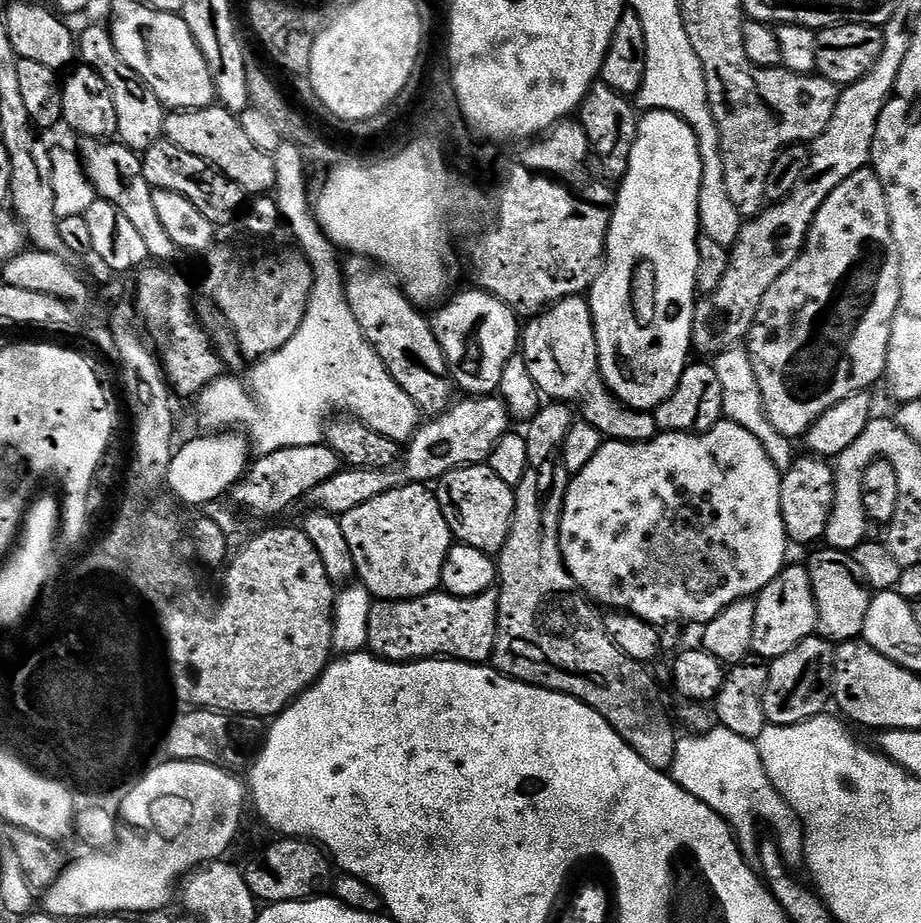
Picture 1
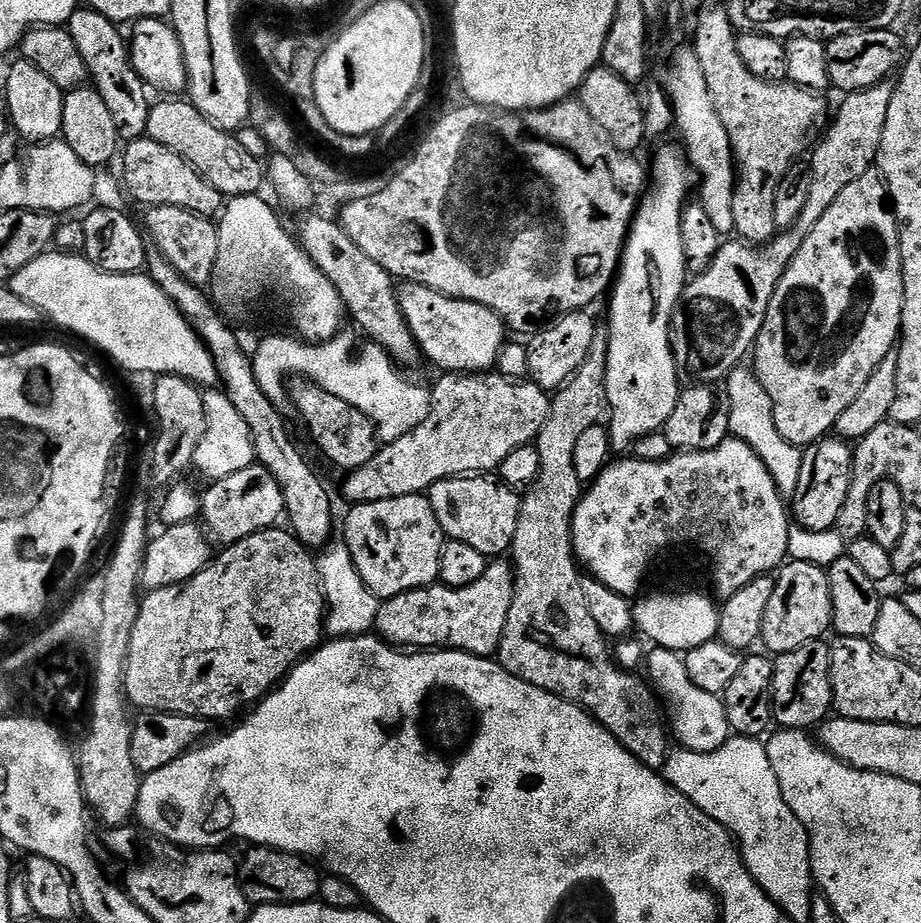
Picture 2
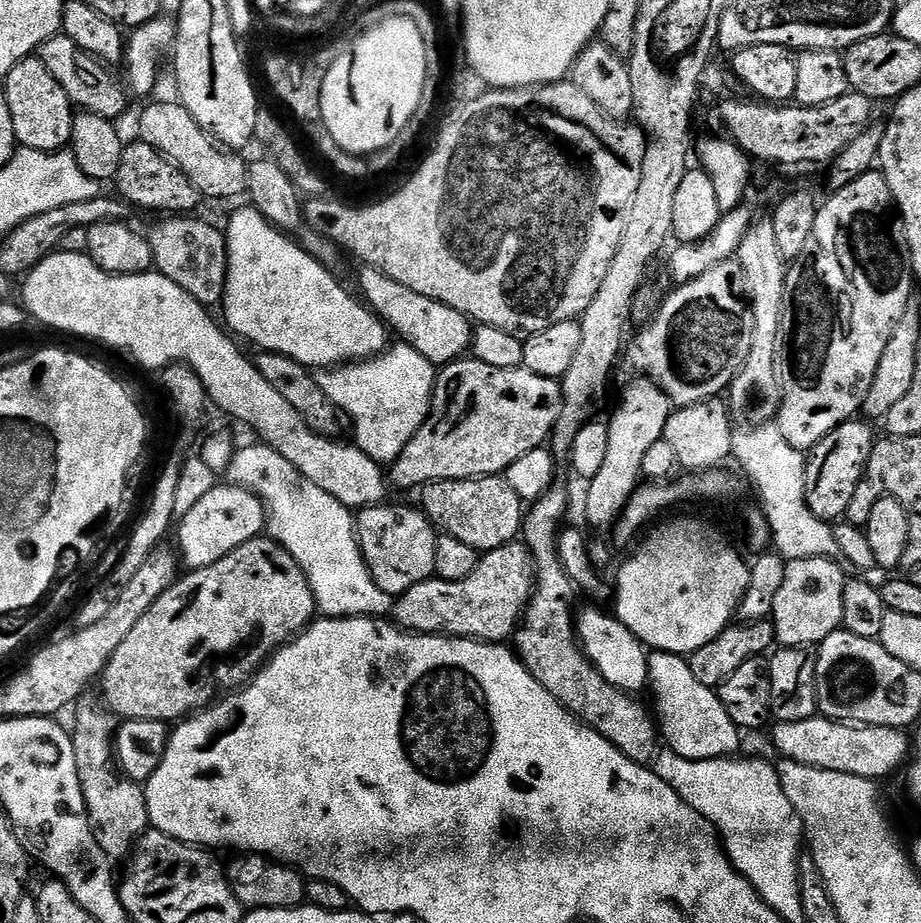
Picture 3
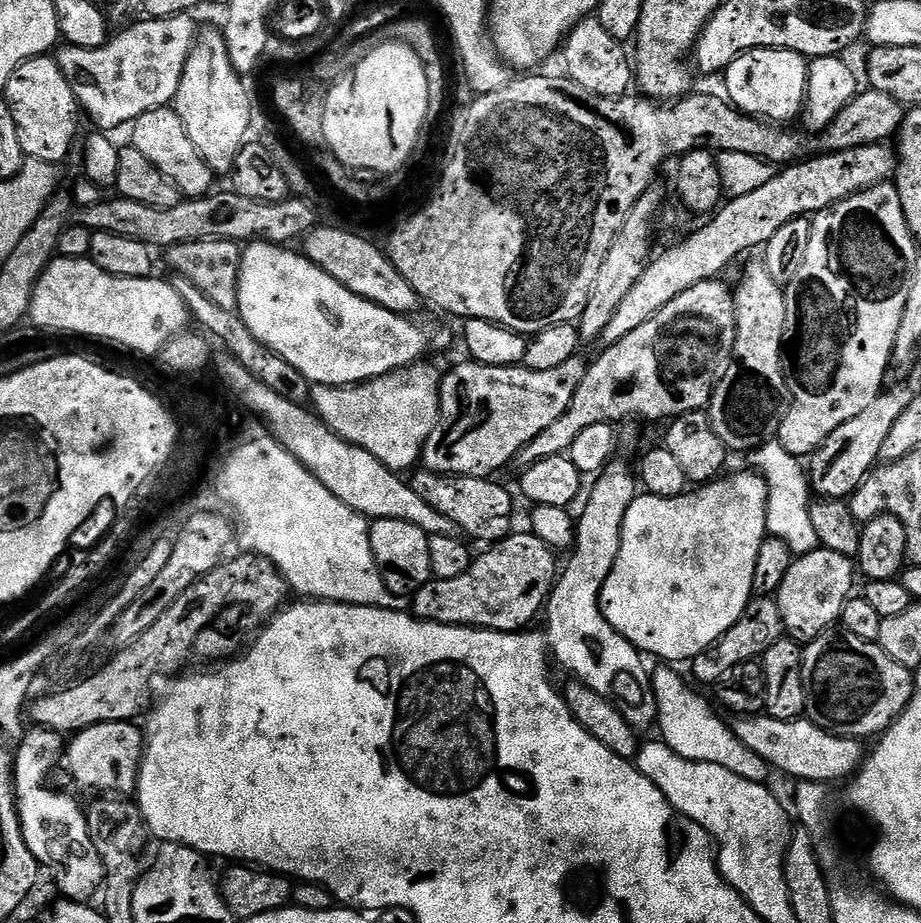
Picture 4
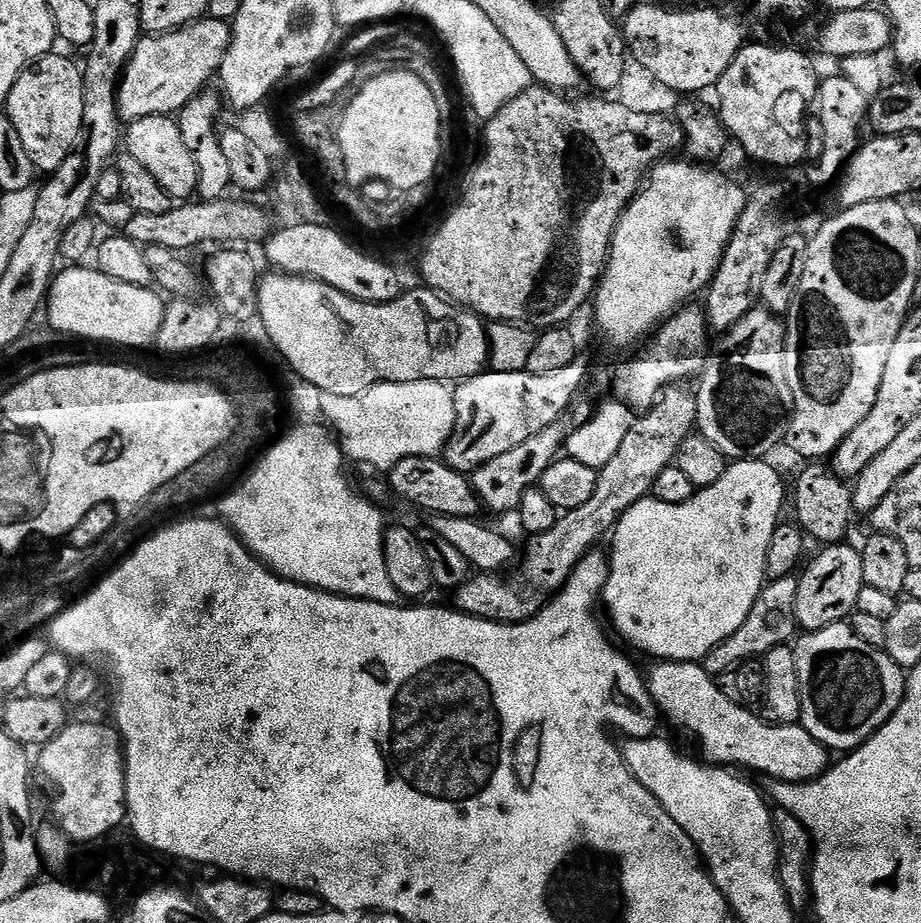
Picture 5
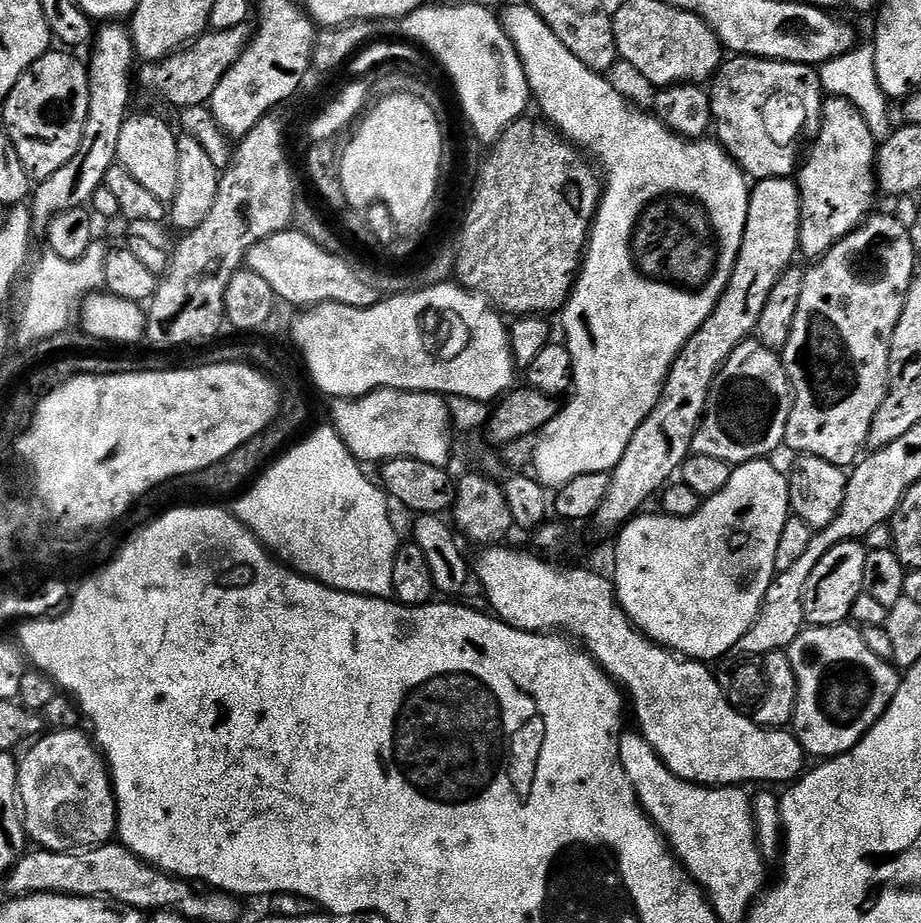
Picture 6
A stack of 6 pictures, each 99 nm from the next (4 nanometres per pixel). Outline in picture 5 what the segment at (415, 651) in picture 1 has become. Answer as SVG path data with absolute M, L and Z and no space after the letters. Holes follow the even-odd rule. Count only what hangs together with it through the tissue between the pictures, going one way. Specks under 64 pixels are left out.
M684 386L667 388L653 408L637 415L632 420L630 430L626 430L626 438L622 438L622 446L618 446L618 454L614 454L614 458L610 458L610 462L606 462L606 466L599 469L596 477L596 489L594 494L590 494L590 502L563 513L557 519L554 527L529 539L529 544L522 548L524 569L513 580L503 580L503 575L500 574L473 575L463 586L455 589L455 607L466 613L467 616L477 616L479 620L495 620L497 624L521 624L524 620L532 619L568 581L574 566L578 566L578 562L582 562L584 555L593 551L599 545L596 543L604 535L605 539L615 529L616 522L622 513L630 510L630 506L634 506L651 493L654 482L658 482L658 474L662 474L662 470L673 467L682 442L688 436L693 435L696 428L696 397L686 389L687 387Z

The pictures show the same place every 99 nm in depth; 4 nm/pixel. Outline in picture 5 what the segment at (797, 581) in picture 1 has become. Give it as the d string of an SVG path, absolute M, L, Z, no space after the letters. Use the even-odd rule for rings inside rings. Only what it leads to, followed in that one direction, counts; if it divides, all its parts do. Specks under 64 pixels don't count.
M841 542L821 547L819 551L812 561L807 561L808 569L806 564L798 576L796 622L801 629L810 632L847 621L856 611L858 594L865 585L859 547L851 548L848 542Z

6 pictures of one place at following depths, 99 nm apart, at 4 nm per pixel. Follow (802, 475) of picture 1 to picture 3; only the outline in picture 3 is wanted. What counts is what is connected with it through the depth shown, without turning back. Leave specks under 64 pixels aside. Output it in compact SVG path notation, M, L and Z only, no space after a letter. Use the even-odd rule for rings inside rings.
M860 418L848 420L830 430L830 434L826 434L826 438L822 438L822 442L807 453L804 497L806 506L810 506L810 514L825 522L836 522L847 517L850 498L854 498L854 490L858 490L858 482L862 482L866 462L870 462L872 447L878 439L871 427L871 423Z

